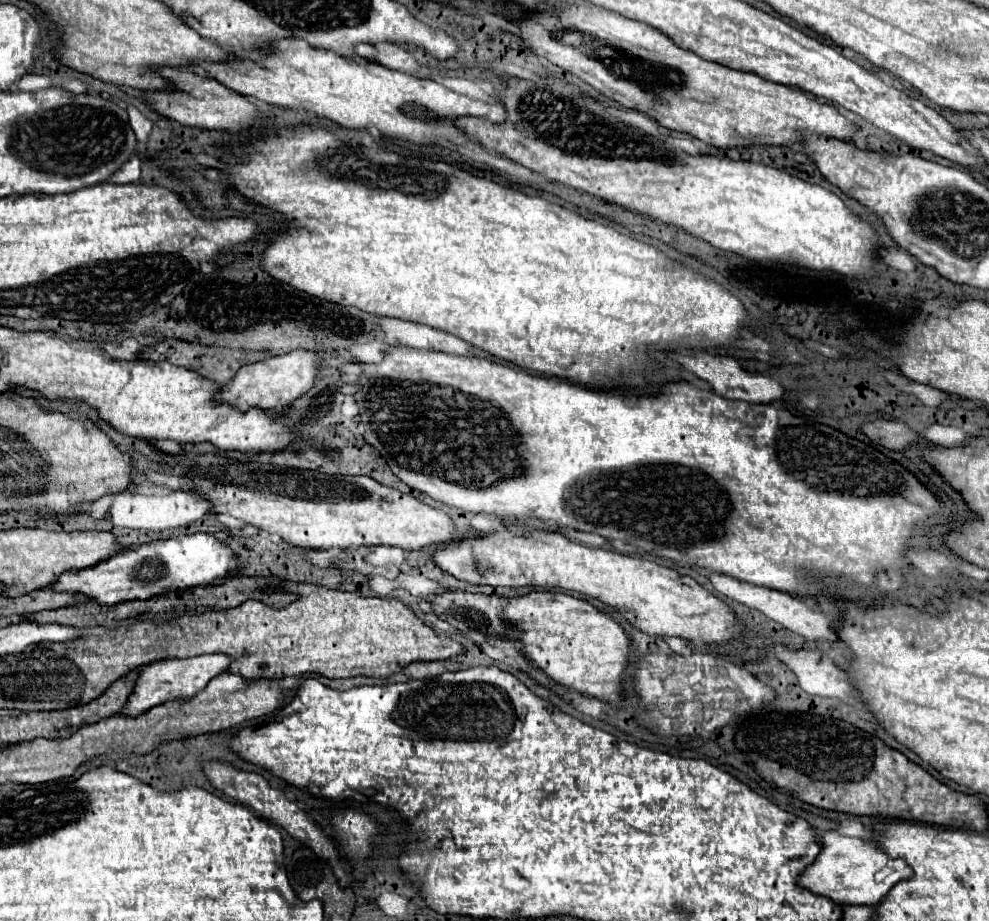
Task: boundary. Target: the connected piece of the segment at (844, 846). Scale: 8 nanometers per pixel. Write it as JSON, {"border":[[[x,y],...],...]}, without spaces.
{"border":[[[828,831],[816,837],[818,843],[822,843],[822,849],[812,865],[808,865],[800,877],[798,885],[828,897],[834,903],[840,905],[876,905],[882,901],[882,897],[900,881],[908,879],[912,875],[912,869],[902,859],[890,859],[886,853],[874,849],[874,843],[868,843],[864,839],[844,837],[836,831]]]}

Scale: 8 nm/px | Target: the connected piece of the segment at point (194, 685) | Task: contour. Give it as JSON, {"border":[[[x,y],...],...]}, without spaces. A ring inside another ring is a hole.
{"border":[[[202,655],[202,657],[170,659],[170,661],[158,661],[158,663],[144,665],[138,671],[138,679],[134,681],[134,689],[130,693],[130,699],[118,711],[118,715],[126,715],[126,717],[134,717],[136,715],[138,717],[144,711],[150,711],[152,707],[162,705],[166,701],[190,699],[192,695],[202,691],[202,687],[206,687],[206,683],[210,679],[214,679],[220,673],[224,673],[228,669],[228,665],[230,665],[230,659],[226,655]]]}

